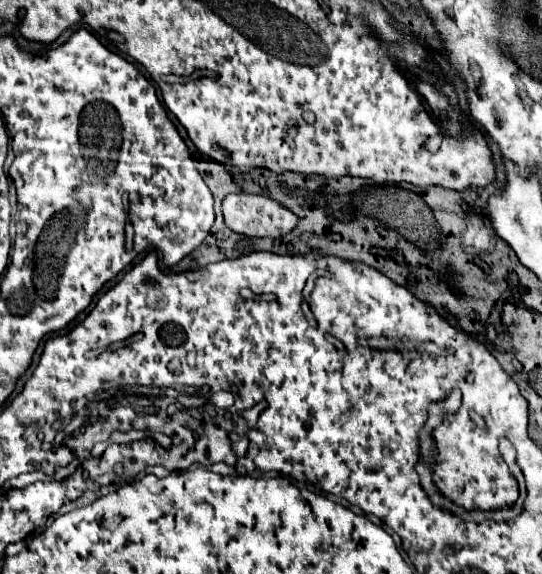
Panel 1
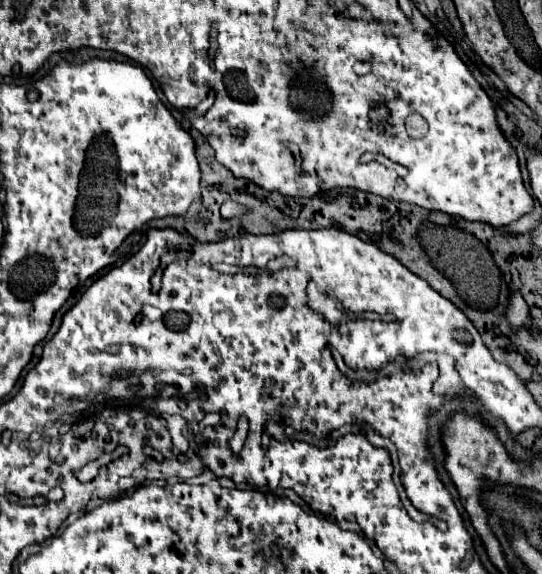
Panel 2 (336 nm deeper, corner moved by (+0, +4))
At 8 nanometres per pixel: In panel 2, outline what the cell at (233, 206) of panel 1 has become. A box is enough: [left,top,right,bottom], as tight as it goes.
[221,201,249,219]

